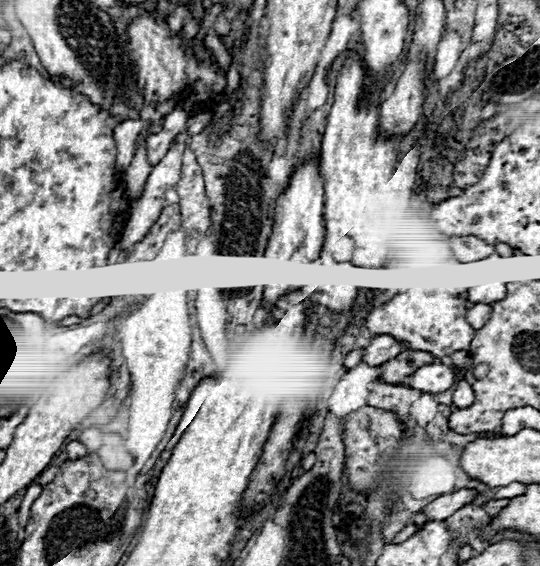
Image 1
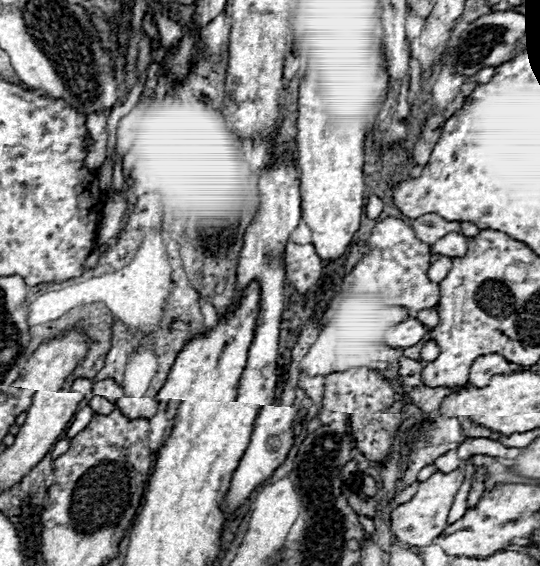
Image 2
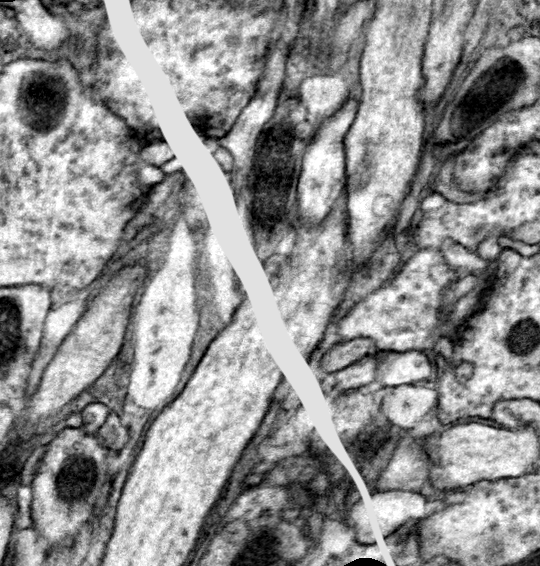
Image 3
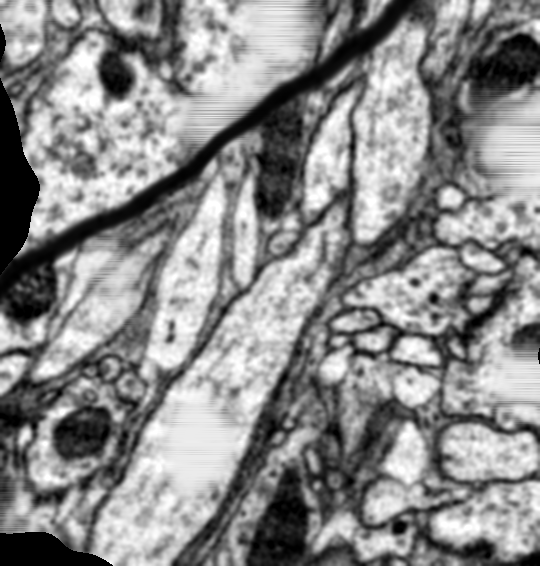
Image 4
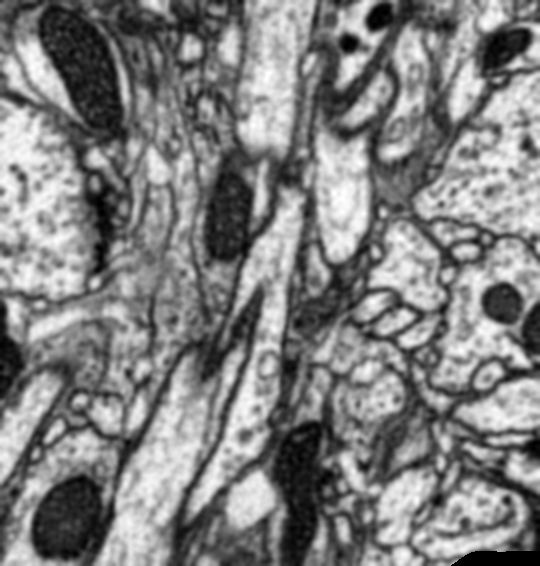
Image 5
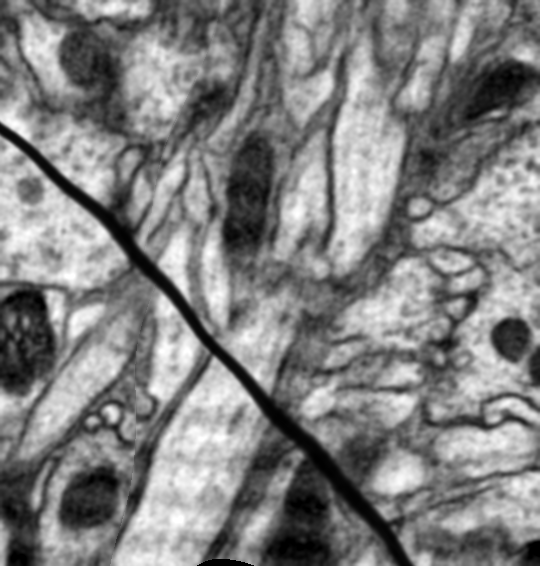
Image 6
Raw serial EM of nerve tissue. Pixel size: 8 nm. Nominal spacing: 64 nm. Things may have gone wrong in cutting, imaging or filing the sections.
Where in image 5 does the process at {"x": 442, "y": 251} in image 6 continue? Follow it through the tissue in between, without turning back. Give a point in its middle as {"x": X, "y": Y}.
{"x": 444, "y": 233}

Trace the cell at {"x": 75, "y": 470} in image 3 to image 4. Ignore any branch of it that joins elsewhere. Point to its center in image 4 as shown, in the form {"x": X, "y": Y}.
{"x": 79, "y": 433}

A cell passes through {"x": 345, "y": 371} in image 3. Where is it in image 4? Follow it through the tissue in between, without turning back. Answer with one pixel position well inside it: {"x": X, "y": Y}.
{"x": 378, "y": 341}

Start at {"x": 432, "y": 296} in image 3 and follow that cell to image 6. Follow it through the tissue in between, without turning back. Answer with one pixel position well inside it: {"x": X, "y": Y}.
{"x": 402, "y": 315}

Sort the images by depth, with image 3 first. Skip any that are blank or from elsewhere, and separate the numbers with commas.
3, 4, 6, 1, 2, 5

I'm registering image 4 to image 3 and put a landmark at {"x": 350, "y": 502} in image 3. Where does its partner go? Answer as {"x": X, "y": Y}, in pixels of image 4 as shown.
{"x": 359, "y": 480}

